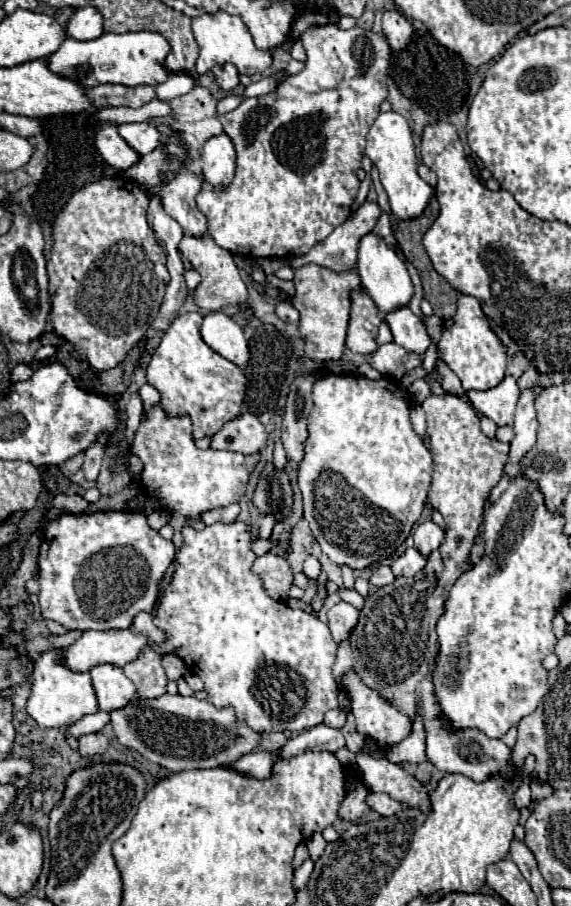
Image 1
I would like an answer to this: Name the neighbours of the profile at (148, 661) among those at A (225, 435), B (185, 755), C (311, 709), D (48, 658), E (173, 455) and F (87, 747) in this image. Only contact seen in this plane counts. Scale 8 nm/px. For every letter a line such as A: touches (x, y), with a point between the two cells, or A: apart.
A: apart
B: touches (152, 698)
C: touches (141, 653)
D: apart
E: apart
F: apart

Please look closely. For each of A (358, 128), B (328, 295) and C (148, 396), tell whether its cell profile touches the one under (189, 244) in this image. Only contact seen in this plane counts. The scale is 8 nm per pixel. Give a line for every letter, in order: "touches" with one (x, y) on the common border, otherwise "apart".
A: touches (219, 245)
B: apart
C: apart

